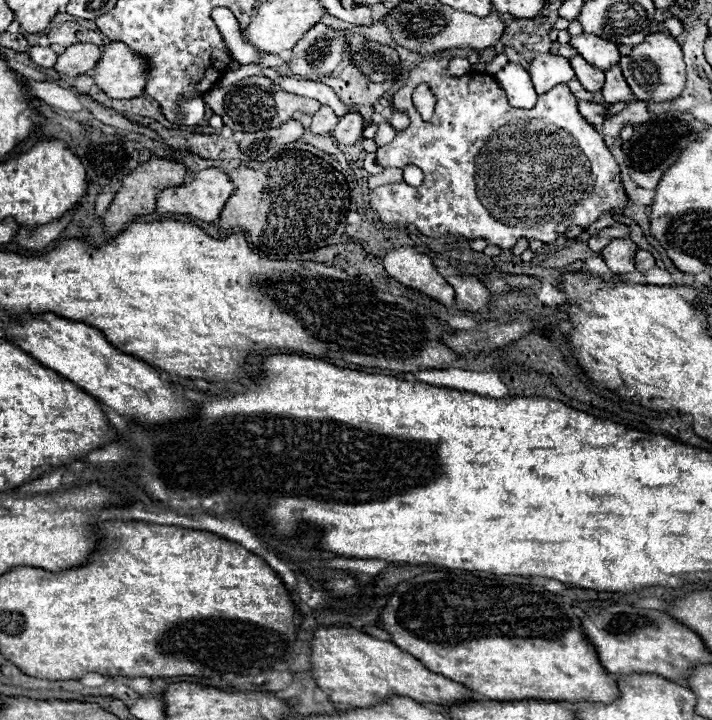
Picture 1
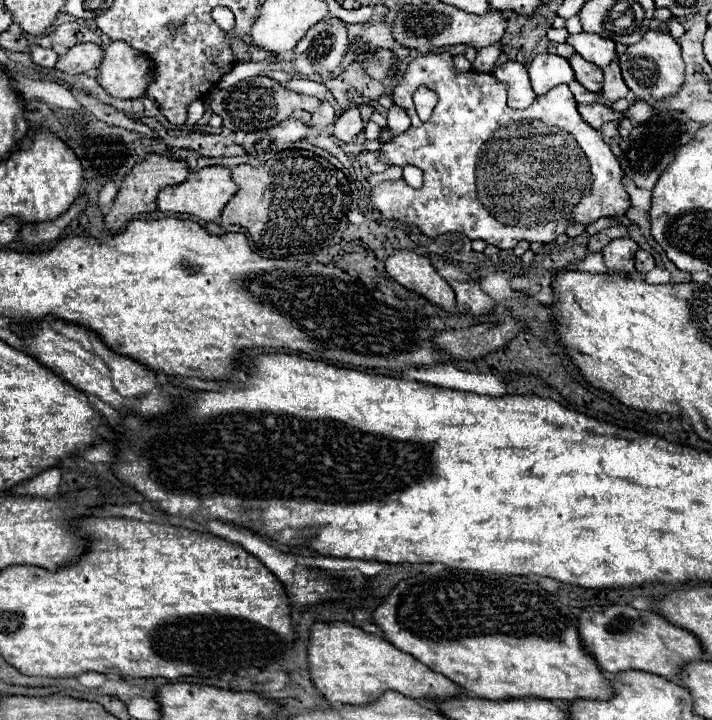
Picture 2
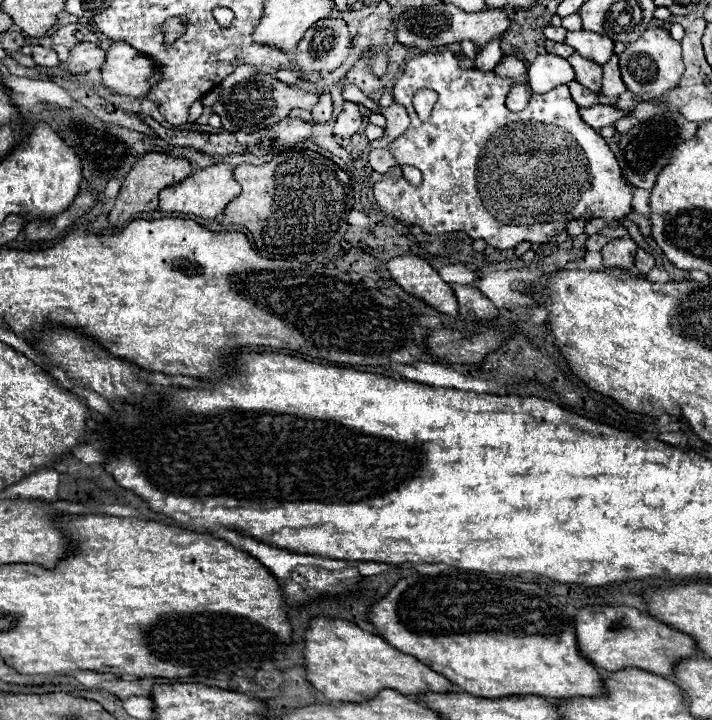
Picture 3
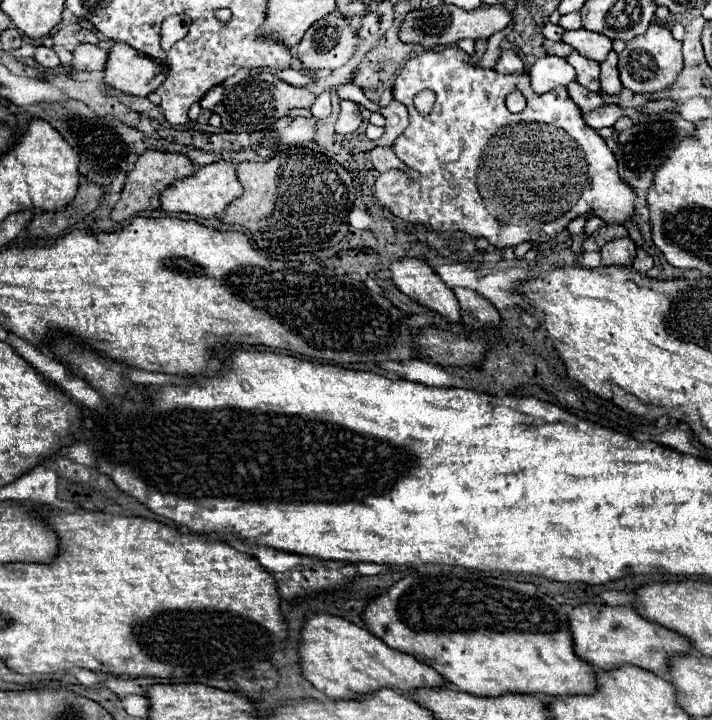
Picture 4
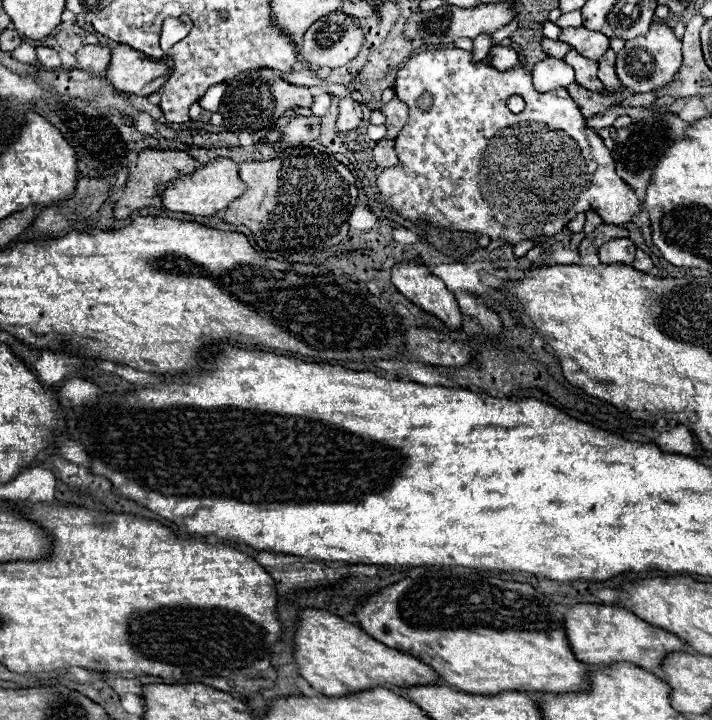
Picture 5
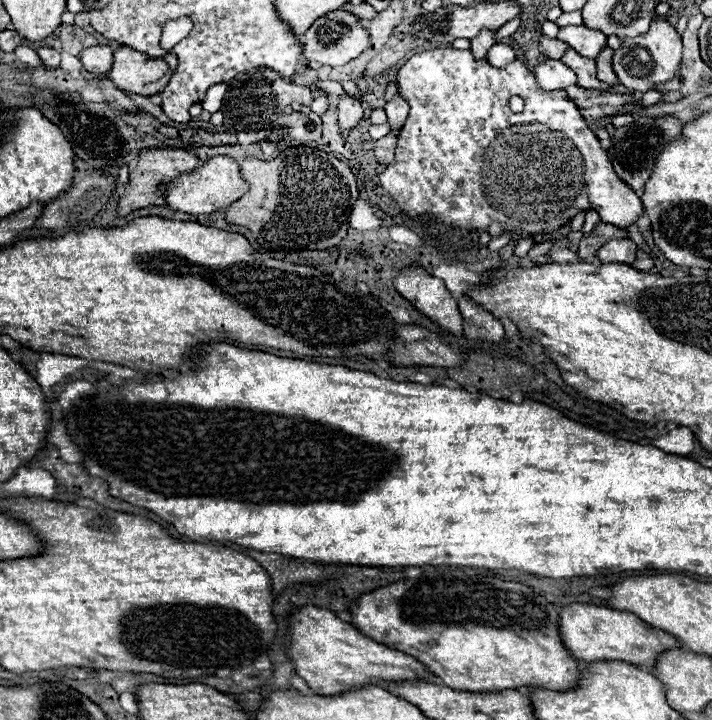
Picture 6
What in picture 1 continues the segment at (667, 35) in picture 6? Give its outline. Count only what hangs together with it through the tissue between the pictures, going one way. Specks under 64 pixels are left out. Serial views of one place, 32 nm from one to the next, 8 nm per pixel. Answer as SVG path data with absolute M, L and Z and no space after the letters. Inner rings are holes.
M660 32L648 34L644 38L644 42L632 46L632 52L628 56L622 56L618 64L622 68L622 74L628 82L628 86L632 88L636 100L642 100L642 102L672 100L672 98L680 96L680 92L686 86L686 64L682 60L682 48L668 34L660 34Z

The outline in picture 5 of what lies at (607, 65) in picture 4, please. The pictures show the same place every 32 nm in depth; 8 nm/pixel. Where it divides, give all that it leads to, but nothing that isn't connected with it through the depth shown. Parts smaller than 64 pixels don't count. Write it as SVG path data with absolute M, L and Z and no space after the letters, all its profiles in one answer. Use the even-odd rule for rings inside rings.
M606 50L604 56L598 60L598 78L602 80L602 84L606 86L608 92L618 92L620 88L620 82L618 82L618 76L616 76L616 70L614 70L614 50Z

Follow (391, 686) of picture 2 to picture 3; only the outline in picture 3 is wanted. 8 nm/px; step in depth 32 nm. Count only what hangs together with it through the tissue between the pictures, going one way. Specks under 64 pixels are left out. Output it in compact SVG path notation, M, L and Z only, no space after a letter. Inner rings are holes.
M316 616L304 634L304 670L310 684L330 702L364 702L384 688L416 696L420 692L452 692L456 686L414 656L398 652L382 638L348 620Z

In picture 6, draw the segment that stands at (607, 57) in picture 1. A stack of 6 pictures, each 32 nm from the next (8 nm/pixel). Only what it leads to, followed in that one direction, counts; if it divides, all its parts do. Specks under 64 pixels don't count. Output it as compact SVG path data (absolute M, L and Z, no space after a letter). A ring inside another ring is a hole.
M564 26L558 32L558 40L566 42L580 56L596 58L598 52L606 46L606 36L600 30L592 30L588 26Z

